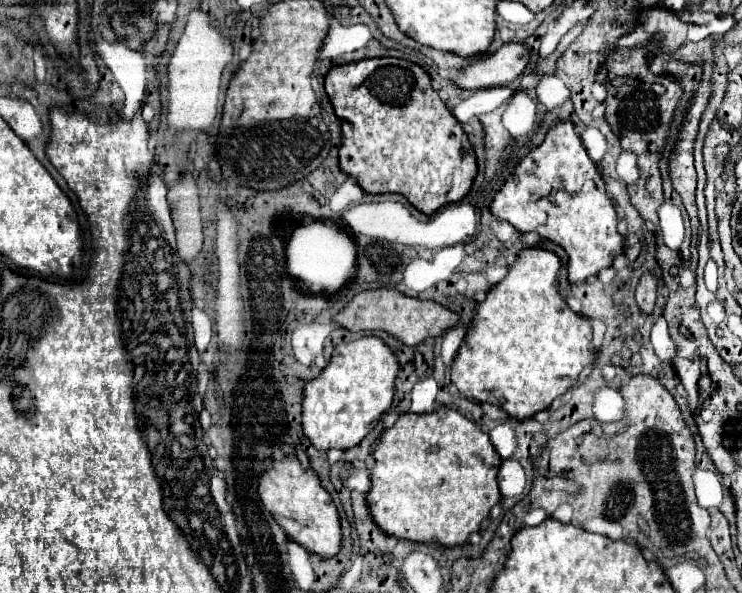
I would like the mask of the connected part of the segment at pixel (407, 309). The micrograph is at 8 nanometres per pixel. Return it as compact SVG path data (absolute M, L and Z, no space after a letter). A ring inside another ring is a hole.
M377 288L377 290L365 290L365 292L355 294L349 300L349 304L339 314L333 316L333 322L343 326L349 332L383 330L383 332L399 338L407 346L417 346L425 338L437 338L447 328L455 326L459 322L459 316L433 300L409 298L395 288Z

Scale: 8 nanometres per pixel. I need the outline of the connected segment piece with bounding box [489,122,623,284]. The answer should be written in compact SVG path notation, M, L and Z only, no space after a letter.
M557 122L551 126L543 144L519 160L513 174L495 194L489 210L519 232L537 232L545 240L559 244L569 258L567 278L571 284L585 282L599 270L609 268L613 258L623 252L615 204L607 198L605 182L587 156L571 122Z

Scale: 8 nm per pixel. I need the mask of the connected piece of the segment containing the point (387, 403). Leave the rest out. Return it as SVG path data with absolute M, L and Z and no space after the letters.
M377 336L337 344L323 372L303 388L303 434L321 452L357 446L391 408L397 372L397 358Z

